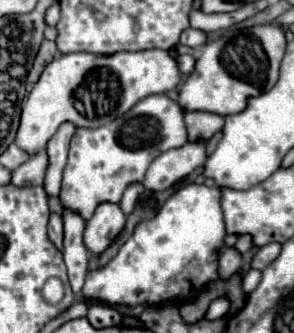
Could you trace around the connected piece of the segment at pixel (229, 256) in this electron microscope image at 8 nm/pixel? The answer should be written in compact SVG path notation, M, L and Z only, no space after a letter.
M228 248L220 254L220 260L218 260L218 278L220 280L228 280L232 278L238 268L240 268L240 254L234 250L234 248Z

